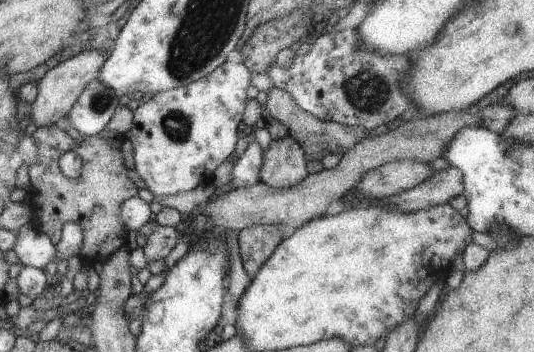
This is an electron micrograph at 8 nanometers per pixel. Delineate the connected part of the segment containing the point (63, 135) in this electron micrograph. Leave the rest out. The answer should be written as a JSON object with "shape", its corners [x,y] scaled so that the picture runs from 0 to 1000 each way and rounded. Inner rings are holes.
{"shape":[[[219,301],[204,349],[174,386],[155,386],[154,401],[137,395],[107,355],[81,355],[60,381],[69,426],[69,457],[52,469],[58,554],[58,599],[64,651],[86,662],[103,696],[114,685],[118,645],[144,634],[157,662],[150,733],[167,747],[197,741],[223,702],[240,690],[242,651],[227,634],[227,582],[243,560],[257,557],[260,531],[242,506],[227,440],[227,412],[245,366],[251,318],[238,301]],[[125,429],[142,429],[155,457],[155,480],[140,509],[114,491],[112,446]]]}

